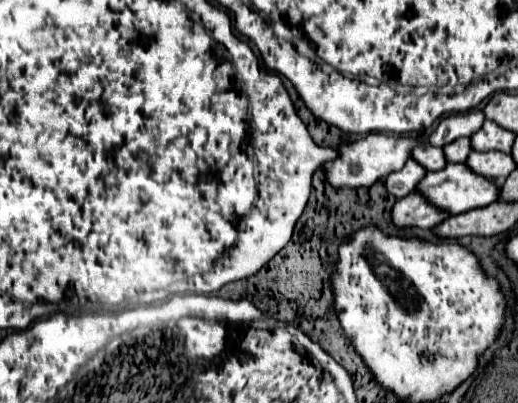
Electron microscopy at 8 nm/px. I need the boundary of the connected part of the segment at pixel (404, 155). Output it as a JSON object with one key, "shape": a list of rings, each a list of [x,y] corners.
{"shape":[[[369,134],[357,142],[345,144],[339,148],[339,158],[325,164],[327,180],[337,188],[357,188],[357,186],[371,186],[375,180],[385,178],[389,172],[401,170],[407,160],[411,160],[411,152],[415,146],[423,144],[419,138],[405,138],[405,136],[385,136],[385,134]]]}

